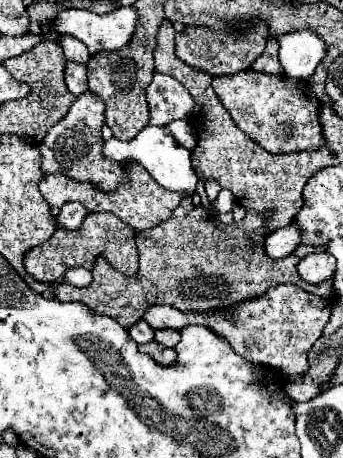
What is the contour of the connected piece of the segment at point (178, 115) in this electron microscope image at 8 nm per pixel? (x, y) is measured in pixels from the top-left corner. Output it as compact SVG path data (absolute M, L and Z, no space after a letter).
M156 71L146 93L150 125L168 125L176 119L188 119L194 109L194 99L186 91L186 87L170 75Z

